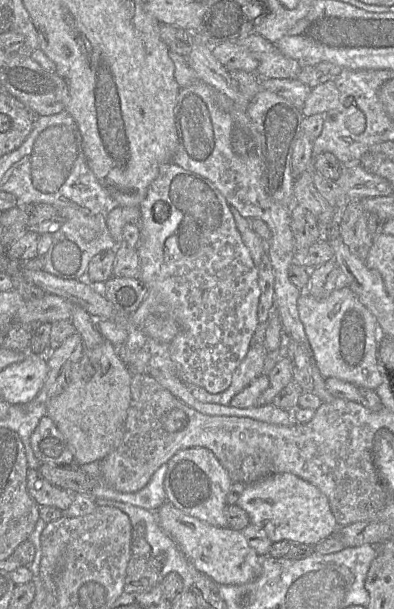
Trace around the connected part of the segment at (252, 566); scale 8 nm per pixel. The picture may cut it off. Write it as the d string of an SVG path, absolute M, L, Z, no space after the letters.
M169 501L162 504L155 514L161 528L177 543L189 562L216 584L240 585L261 574L262 557L250 547L241 531L210 525L184 513Z

